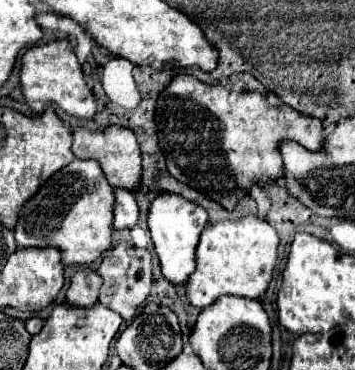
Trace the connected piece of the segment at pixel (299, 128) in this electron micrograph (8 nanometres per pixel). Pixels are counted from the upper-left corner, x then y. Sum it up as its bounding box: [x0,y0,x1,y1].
[154,74,322,210]

